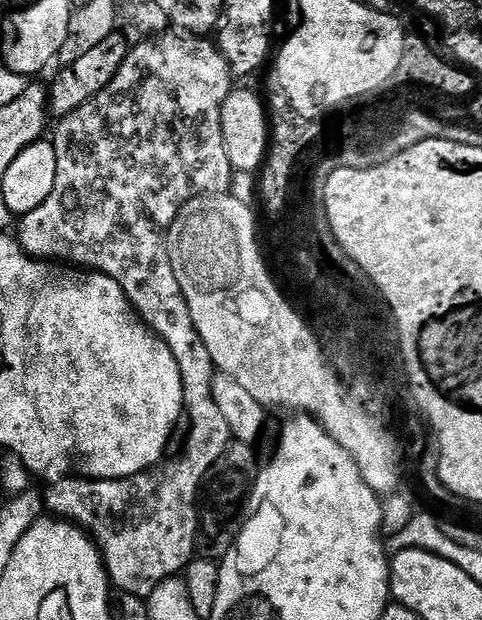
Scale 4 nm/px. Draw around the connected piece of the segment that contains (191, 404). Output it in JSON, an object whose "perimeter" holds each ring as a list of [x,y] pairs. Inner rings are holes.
{"perimeter":[[[165,31],[152,38],[154,38],[153,41],[140,41],[137,45],[135,42],[129,48],[128,58],[122,63],[122,67],[116,72],[112,82],[94,99],[90,99],[82,107],[78,107],[78,111],[74,111],[57,124],[60,126],[56,129],[56,137],[54,136],[57,151],[57,179],[54,181],[54,189],[50,195],[46,196],[46,201],[41,206],[21,216],[18,221],[18,225],[20,223],[18,240],[21,249],[28,256],[37,259],[51,259],[56,263],[71,263],[73,266],[83,267],[88,271],[104,273],[119,283],[124,294],[128,296],[128,300],[132,302],[132,307],[136,310],[139,320],[143,321],[156,336],[163,339],[166,347],[170,347],[170,351],[178,363],[178,371],[182,375],[184,413],[189,429],[188,438],[185,439],[184,446],[181,447],[177,457],[169,456],[160,464],[153,465],[151,469],[142,471],[133,477],[122,477],[119,481],[85,479],[79,475],[63,477],[61,481],[51,482],[47,486],[48,493],[46,489],[43,494],[44,504],[49,514],[70,521],[73,525],[79,525],[95,541],[96,548],[100,550],[100,555],[104,559],[104,567],[108,570],[109,582],[116,589],[125,589],[130,591],[130,595],[138,595],[145,599],[150,596],[154,586],[162,583],[167,577],[183,574],[184,568],[187,567],[197,552],[196,526],[198,524],[200,484],[206,471],[210,471],[210,467],[214,467],[218,455],[222,455],[222,451],[226,451],[230,444],[224,437],[226,418],[222,415],[222,411],[218,411],[218,403],[214,403],[214,379],[218,370],[216,364],[210,359],[210,351],[206,351],[206,343],[202,343],[202,335],[198,335],[198,331],[194,327],[194,319],[190,319],[190,307],[186,307],[186,299],[178,287],[178,279],[174,279],[174,267],[168,258],[166,234],[168,228],[174,223],[178,211],[186,202],[195,197],[205,197],[207,193],[228,193],[231,190],[232,177],[234,178],[230,155],[226,155],[226,143],[222,135],[222,115],[220,114],[224,100],[234,88],[234,74],[228,65],[228,60],[220,54],[220,48],[204,35],[183,31]]]}

